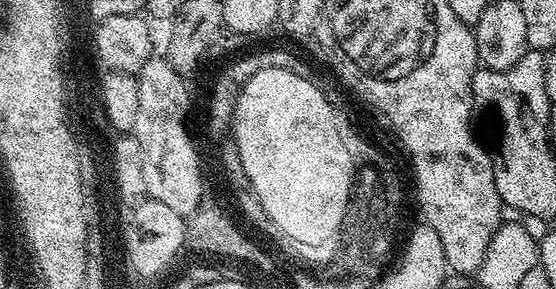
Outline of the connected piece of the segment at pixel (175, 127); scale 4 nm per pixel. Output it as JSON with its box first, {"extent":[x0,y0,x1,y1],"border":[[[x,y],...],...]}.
{"extent":[132,57,204,216],"border":[[[154,57],[137,74],[138,108],[132,133],[142,147],[142,181],[147,196],[169,206],[180,216],[195,214],[204,195],[200,157],[185,125],[190,95],[181,72]]]}

